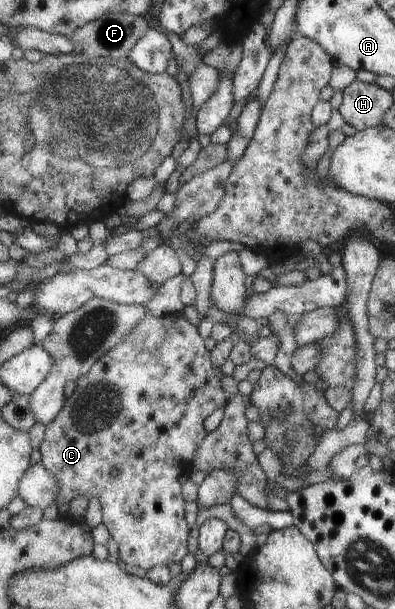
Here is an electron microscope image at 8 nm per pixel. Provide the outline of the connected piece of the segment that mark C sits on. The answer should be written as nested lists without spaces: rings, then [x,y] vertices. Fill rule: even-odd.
[[[183,311],[163,314],[161,316],[154,316],[154,314],[149,313],[144,318],[144,321],[141,321],[124,338],[123,342],[120,342],[117,346],[112,346],[112,349],[108,350],[108,353],[105,353],[92,366],[92,369],[88,370],[88,373],[85,373],[83,377],[72,385],[73,392],[70,396],[67,396],[63,411],[54,422],[46,426],[45,436],[39,449],[42,453],[41,464],[46,468],[50,476],[56,478],[58,484],[60,484],[56,488],[58,494],[56,494],[55,504],[57,506],[63,505],[71,502],[74,498],[78,498],[78,496],[86,496],[88,500],[92,498],[100,500],[104,524],[110,532],[111,538],[116,541],[120,549],[119,561],[121,563],[137,566],[148,571],[149,568],[154,568],[154,566],[170,567],[170,564],[180,563],[180,560],[188,554],[186,546],[188,546],[188,530],[190,528],[188,528],[188,522],[184,518],[186,510],[184,510],[180,476],[186,470],[191,470],[192,459],[199,450],[199,446],[203,443],[204,438],[206,438],[206,430],[202,426],[204,418],[208,418],[216,408],[225,409],[226,400],[229,400],[226,392],[222,390],[220,378],[216,378],[217,373],[214,372],[214,364],[210,360],[210,352],[204,346],[204,340],[200,336],[199,328],[188,321]]]

